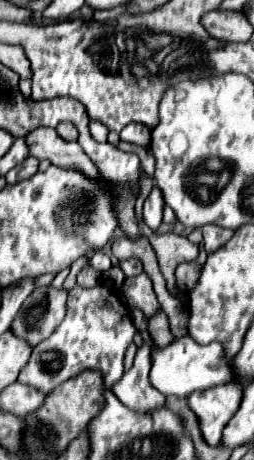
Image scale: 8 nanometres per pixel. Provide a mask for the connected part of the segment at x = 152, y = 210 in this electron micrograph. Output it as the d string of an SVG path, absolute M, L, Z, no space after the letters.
M153 186L151 194L147 196L145 206L143 206L143 218L145 218L145 224L151 230L157 230L159 224L161 224L161 220L163 220L163 206L165 206L165 200L163 200L159 188Z

